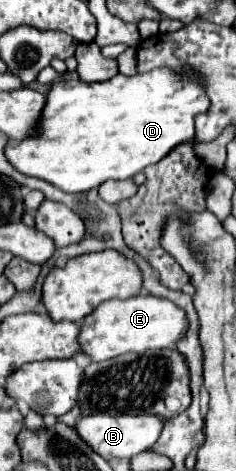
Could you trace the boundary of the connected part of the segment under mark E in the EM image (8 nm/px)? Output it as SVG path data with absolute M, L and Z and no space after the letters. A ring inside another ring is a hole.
M135 295L131 299L111 299L101 303L87 319L81 321L79 347L93 363L107 361L125 353L145 353L149 349L175 347L187 329L185 313L167 299L153 295Z

